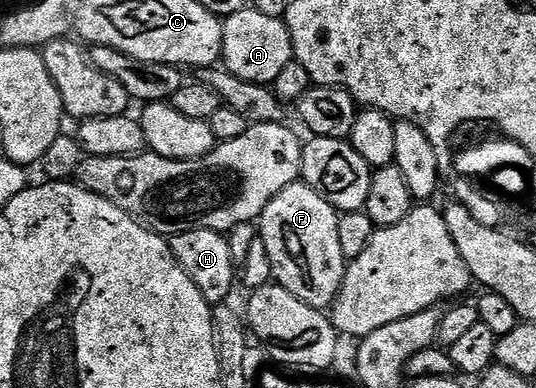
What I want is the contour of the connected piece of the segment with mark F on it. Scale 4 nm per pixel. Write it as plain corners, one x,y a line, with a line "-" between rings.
305,182
280,190
260,217
260,239
272,262
273,279
313,308
329,309
346,277
348,261
340,251
338,218
336,209

